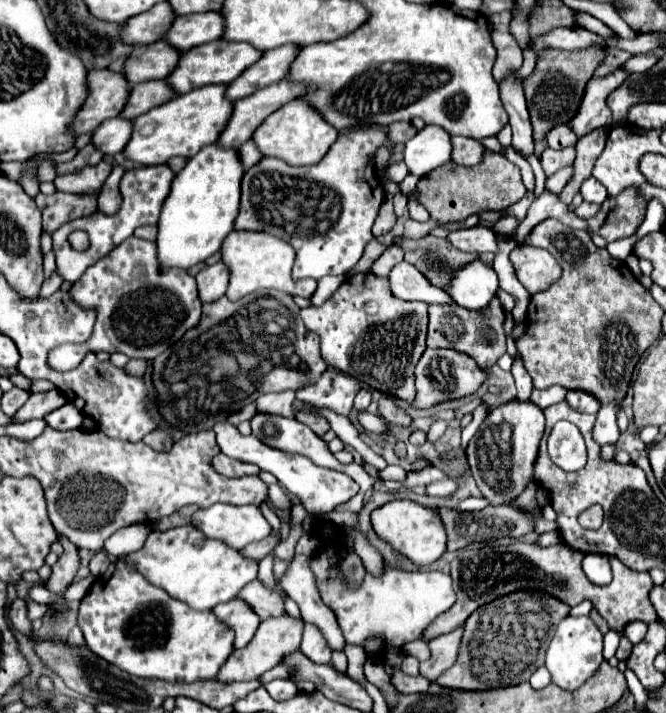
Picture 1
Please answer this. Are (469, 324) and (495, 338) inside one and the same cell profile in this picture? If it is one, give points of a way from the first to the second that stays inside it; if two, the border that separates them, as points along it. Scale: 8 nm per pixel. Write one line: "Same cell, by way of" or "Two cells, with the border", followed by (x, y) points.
Same cell, by way of (482, 328)

